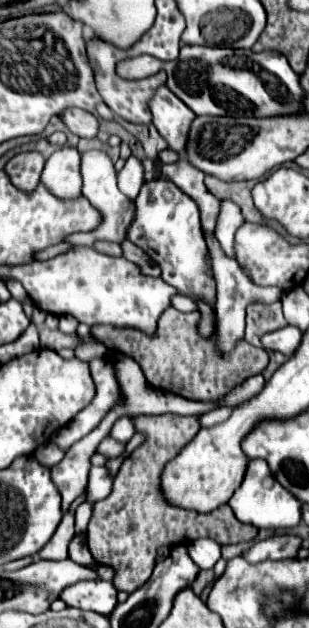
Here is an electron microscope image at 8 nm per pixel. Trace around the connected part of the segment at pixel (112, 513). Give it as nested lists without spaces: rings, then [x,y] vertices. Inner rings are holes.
[[[172,413],[140,415],[134,417],[134,425],[136,431],[144,431],[148,437],[144,445],[134,449],[134,453],[124,459],[120,471],[114,477],[112,493],[106,499],[94,503],[86,531],[86,541],[92,557],[100,565],[110,565],[116,569],[114,585],[118,591],[126,593],[132,593],[148,581],[156,563],[156,549],[160,545],[188,545],[198,537],[212,537],[220,545],[228,545],[252,541],[258,533],[256,527],[240,523],[226,503],[210,513],[198,513],[166,503],[160,485],[162,471],[166,463],[194,439],[200,429],[198,417],[180,417]]]

